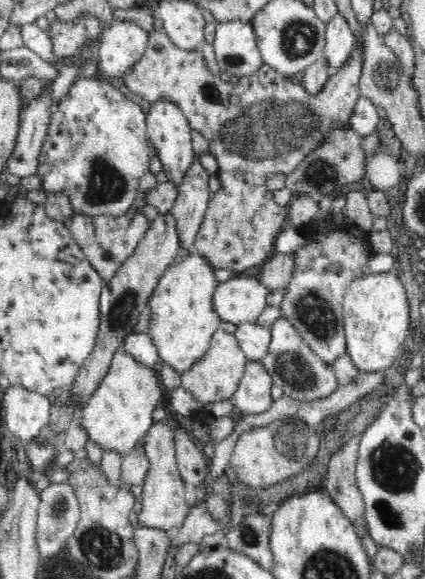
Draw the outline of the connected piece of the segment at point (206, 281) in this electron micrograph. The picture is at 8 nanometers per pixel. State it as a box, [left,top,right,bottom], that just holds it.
[149,251,220,374]

